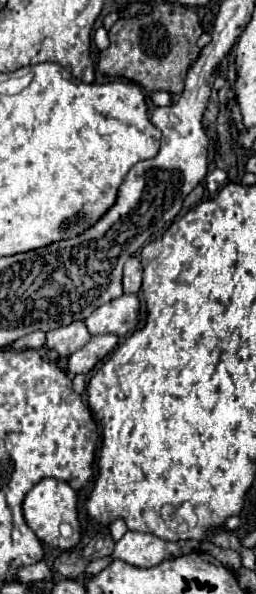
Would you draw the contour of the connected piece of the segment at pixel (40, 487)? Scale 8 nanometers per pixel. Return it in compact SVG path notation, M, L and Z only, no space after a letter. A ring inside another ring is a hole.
M43 479L39 481L23 499L23 515L27 525L33 529L33 533L47 545L59 547L59 549L71 549L79 543L79 519L77 519L77 495L75 491L59 479ZM69 523L73 527L73 535L69 539L61 537L59 525Z

